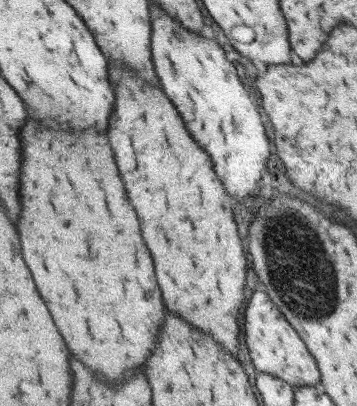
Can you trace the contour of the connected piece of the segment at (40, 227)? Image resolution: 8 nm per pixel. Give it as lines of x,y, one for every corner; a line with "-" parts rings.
28,120
28,124
22,130
22,188
20,188
20,196
22,196
22,214
18,220
18,230
20,230
20,240
22,240
22,256
34,276
36,288
40,292
40,296
44,298
54,324
58,326
68,350
82,360
90,370
94,370
98,376
104,376
108,382
122,382
130,370
134,368
144,368
146,360
150,358
150,352
154,352
156,348
156,340
158,340
158,330
164,324
164,304
162,304
162,296
156,284
156,276
154,276
154,264
152,264
152,256
142,240
140,234
140,226
138,226
138,218
134,208
128,202
128,196
124,196
124,184
122,178
118,174
112,150
108,146
108,138
106,136
98,136
96,132
64,132
64,130
54,130
54,128
42,128
36,122

